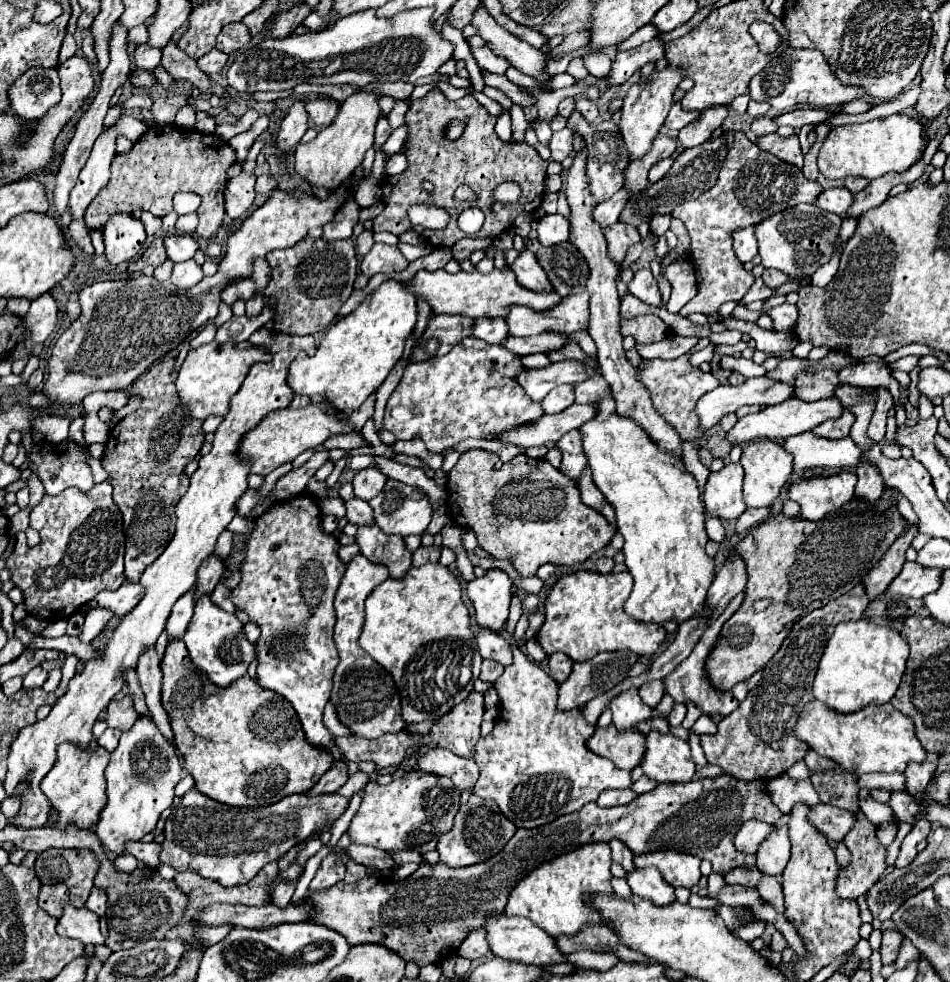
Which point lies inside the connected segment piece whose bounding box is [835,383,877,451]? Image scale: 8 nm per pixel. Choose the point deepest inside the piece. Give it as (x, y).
(861, 402)

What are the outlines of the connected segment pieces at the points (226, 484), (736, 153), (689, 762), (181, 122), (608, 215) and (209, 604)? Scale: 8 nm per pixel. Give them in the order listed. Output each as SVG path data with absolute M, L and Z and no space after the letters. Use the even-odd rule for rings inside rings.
M261 327L249 337L249 341L253 345L267 347L273 359L269 363L255 363L249 375L245 377L241 389L231 399L231 411L225 415L223 423L215 431L213 449L199 459L199 469L191 475L191 485L187 493L181 497L181 501L177 503L175 537L171 539L167 549L141 575L141 583L147 589L145 597L111 631L109 643L103 649L103 657L83 663L85 665L83 673L71 679L67 693L61 699L57 699L49 717L45 721L37 721L33 727L25 727L25 731L21 731L21 735L13 741L13 747L9 753L9 769L3 781L7 797L19 795L19 785L29 777L29 785L21 791L21 809L9 821L15 827L33 829L33 827L43 827L47 823L51 807L49 807L49 799L45 799L45 795L39 791L39 783L57 759L57 745L73 743L85 749L91 743L93 739L91 729L97 721L99 711L111 701L115 693L121 691L125 683L121 671L125 667L135 667L141 651L149 645L155 645L157 637L165 629L173 603L185 591L189 591L189 587L195 583L199 565L203 563L203 559L207 559L213 553L219 535L227 529L231 519L237 515L237 501L247 491L247 475L249 475L249 463L245 459L237 459L237 449L243 435L255 429L261 423L261 419L265 419L271 411L289 407L295 395L287 383L289 365L299 351L305 351L307 355L315 353L315 339L311 335L307 337L273 335L269 329Z
M735 133L735 143L729 149L717 183L693 201L685 201L675 207L673 217L681 219L691 237L691 263L695 267L699 293L679 311L683 317L691 313L717 315L719 305L725 301L739 301L753 285L753 275L737 263L733 255L733 231L757 225L761 219L795 207L799 203L813 203L821 193L821 185L807 181L797 167L777 161L777 157L767 155L755 143L751 143L745 133Z
M651 731L647 735L647 751L641 769L657 783L691 781L695 763L689 751L689 743L671 733Z
M185 107L183 111L177 111L175 125L181 127L181 129L193 129L195 127L195 109L193 107Z
M621 189L621 191L617 191L611 199L603 201L603 203L599 203L599 205L595 207L595 211L593 211L593 213L595 213L595 219L601 223L603 229L605 229L607 225L613 225L613 223L619 221L619 215L621 215L623 207L629 203L629 199L631 199L629 189Z
M201 595L195 603L193 619L183 635L183 641L189 649L191 661L207 673L207 677L217 687L227 687L235 679L243 677L247 673L249 663L255 659L255 647L247 641L243 633L243 623L237 619L235 613L227 613L221 607L217 607L209 595Z

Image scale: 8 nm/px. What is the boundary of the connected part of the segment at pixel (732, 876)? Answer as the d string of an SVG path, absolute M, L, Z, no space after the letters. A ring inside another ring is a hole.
M737 867L733 871L729 871L723 879L727 885L745 885L745 887L755 887L759 883L759 879L763 877L761 871L757 869L747 869L747 867Z

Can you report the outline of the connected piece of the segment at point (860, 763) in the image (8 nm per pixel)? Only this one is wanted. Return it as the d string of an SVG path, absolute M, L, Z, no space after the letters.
M813 699L807 703L793 729L795 737L815 749L821 757L833 759L847 771L857 775L883 771L883 773L903 773L909 761L925 761L927 751L915 739L913 721L897 711L891 703L869 705L855 713L837 713L825 703Z

